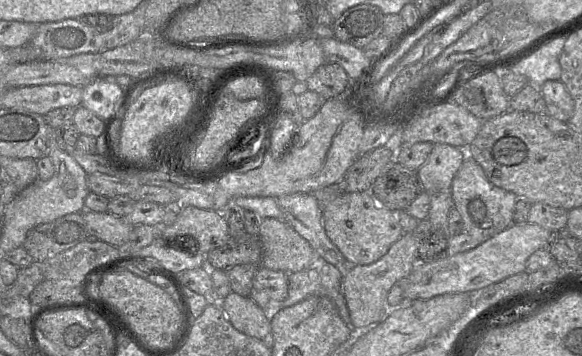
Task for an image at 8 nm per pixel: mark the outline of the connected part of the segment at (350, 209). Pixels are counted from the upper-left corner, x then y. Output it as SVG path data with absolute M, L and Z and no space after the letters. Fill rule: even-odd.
M370 192L340 194L323 204L323 226L328 238L349 265L369 265L385 255L404 233L397 213L377 203Z

